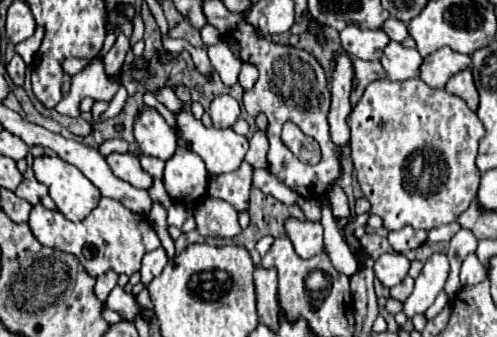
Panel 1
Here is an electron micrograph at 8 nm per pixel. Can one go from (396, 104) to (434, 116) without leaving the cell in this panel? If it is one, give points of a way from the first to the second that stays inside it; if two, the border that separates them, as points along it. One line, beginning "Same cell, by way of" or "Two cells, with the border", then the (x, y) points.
Same cell, by way of (409, 109), (433, 114)

